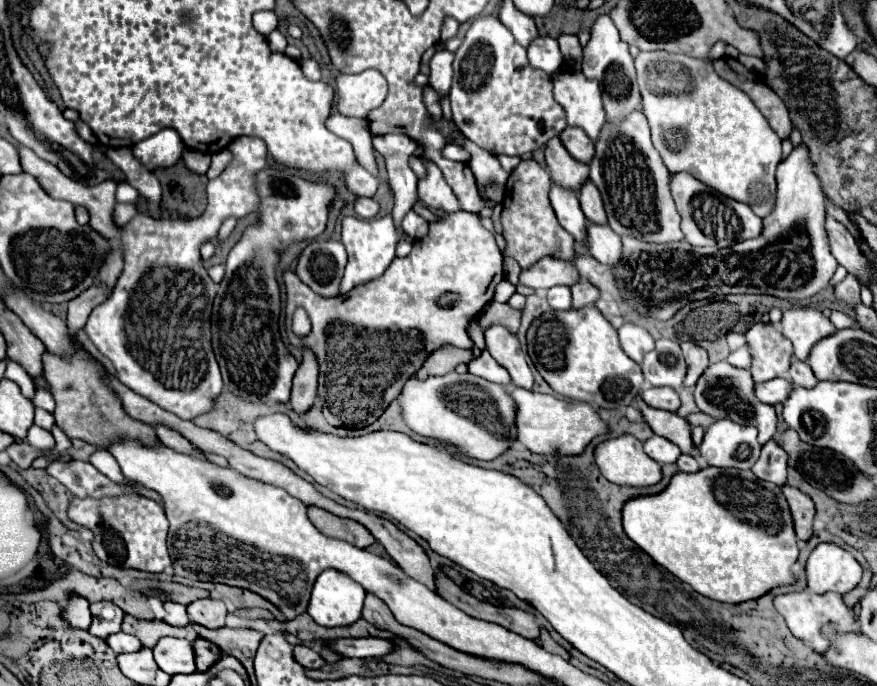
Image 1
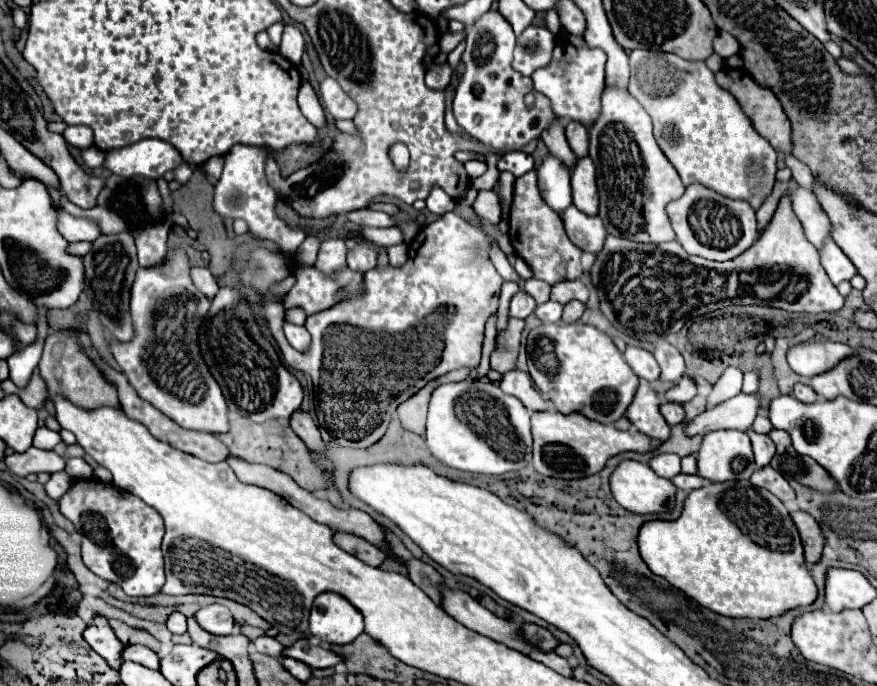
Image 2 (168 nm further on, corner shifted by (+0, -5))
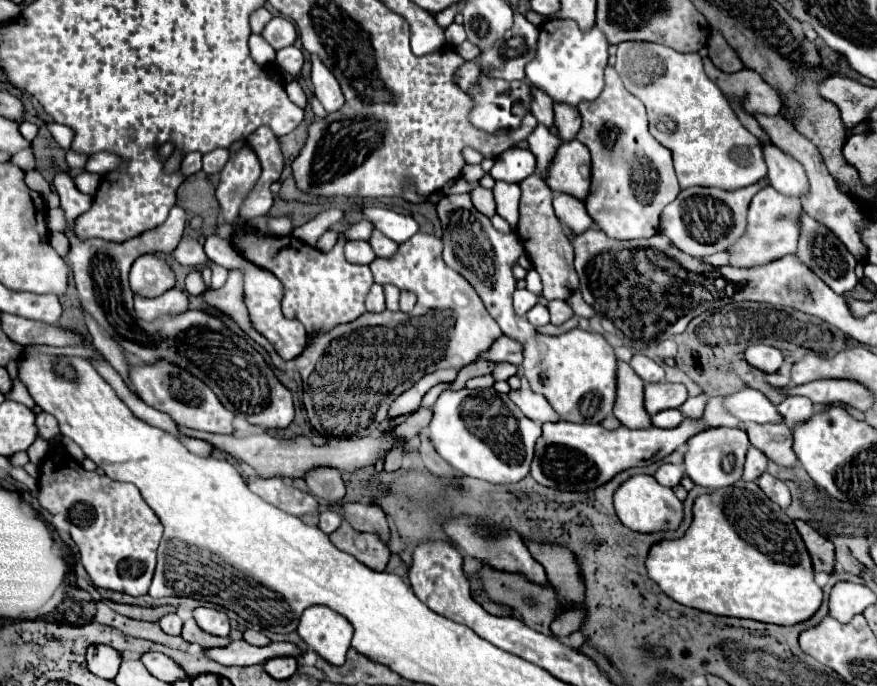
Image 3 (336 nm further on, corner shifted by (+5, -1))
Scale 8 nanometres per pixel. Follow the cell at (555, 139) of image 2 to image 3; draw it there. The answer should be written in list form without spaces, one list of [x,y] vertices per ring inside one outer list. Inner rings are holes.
[[[531,87],[531,113],[537,117],[539,123],[551,127],[553,125],[553,101],[551,97],[547,97],[547,93],[543,93],[537,87]]]

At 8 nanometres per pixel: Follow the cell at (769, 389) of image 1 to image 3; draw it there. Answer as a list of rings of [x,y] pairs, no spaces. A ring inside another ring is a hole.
[[[683,419],[683,423],[675,429],[655,429],[651,425],[647,429],[633,431],[623,425],[609,431],[601,425],[579,425],[565,421],[547,423],[543,425],[543,435],[535,445],[531,477],[543,487],[583,493],[593,491],[611,481],[621,471],[627,471],[631,467],[647,467],[661,461],[663,457],[685,445],[687,439],[699,431],[703,431],[699,419]]]

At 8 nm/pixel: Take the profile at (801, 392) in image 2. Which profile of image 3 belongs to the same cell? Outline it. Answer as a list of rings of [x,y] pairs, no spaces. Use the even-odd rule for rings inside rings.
[[[787,397],[783,403],[777,405],[777,413],[783,417],[783,423],[789,429],[795,429],[795,425],[811,419],[813,403],[807,401],[807,397]]]

